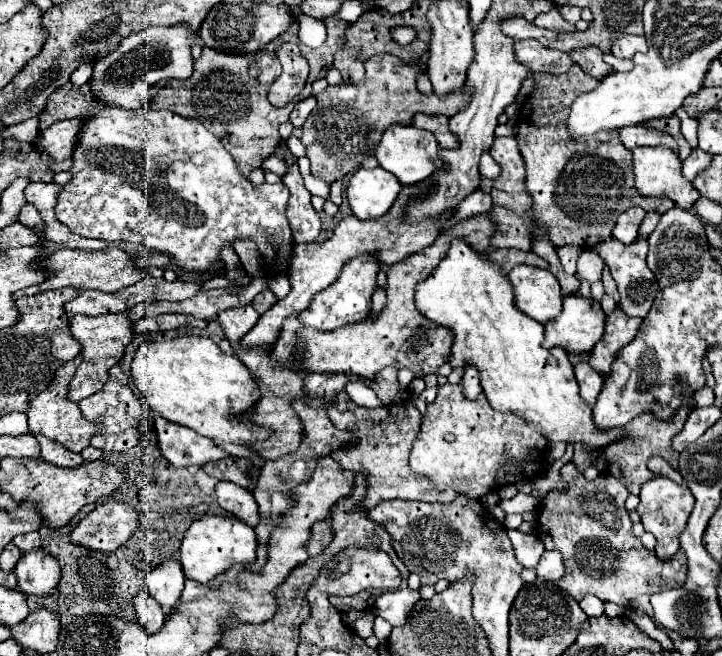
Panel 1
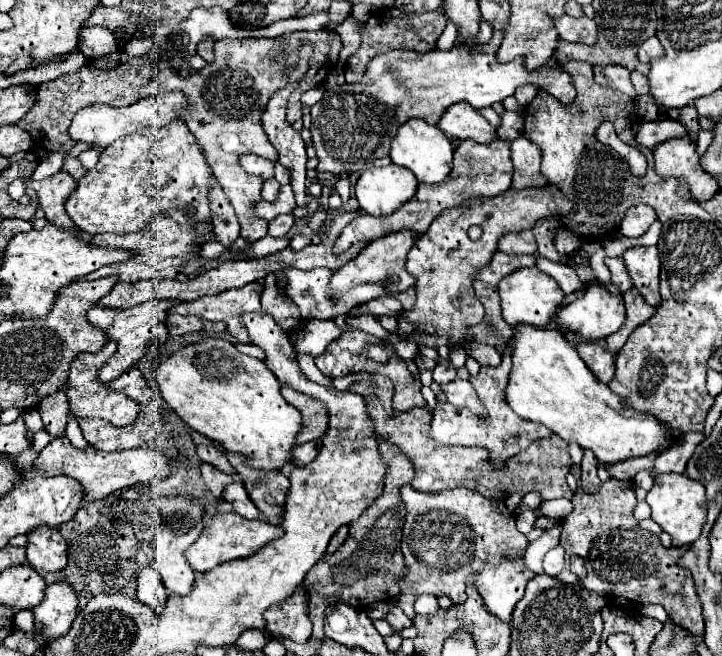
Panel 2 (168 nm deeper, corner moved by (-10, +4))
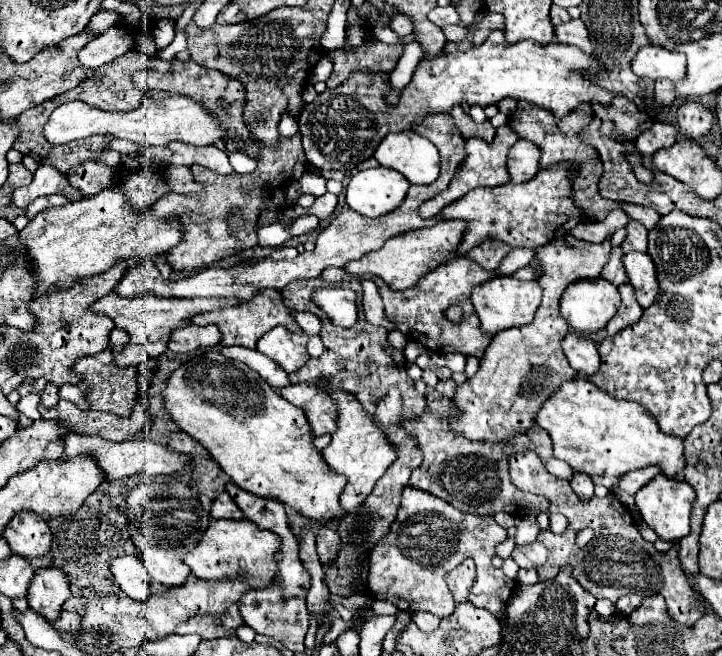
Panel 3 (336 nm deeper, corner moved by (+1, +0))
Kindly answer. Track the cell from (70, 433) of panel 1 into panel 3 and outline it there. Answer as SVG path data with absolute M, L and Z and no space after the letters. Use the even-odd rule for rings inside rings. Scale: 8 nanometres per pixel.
M114 328L112 334L110 334L110 344L104 352L80 358L72 366L72 374L82 378L82 384L86 388L86 402L90 404L90 410L112 412L120 418L126 418L126 416L132 414L132 404L134 404L134 398L138 394L138 368L134 368L134 366L132 368L112 366L116 352L120 352L120 348L124 348L126 342L128 342L128 338L118 328Z

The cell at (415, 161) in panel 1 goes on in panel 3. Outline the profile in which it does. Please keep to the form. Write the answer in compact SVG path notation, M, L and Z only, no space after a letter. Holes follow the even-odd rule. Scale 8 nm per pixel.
M408 132L388 134L374 152L384 166L400 172L410 184L432 184L440 174L440 154L428 138Z

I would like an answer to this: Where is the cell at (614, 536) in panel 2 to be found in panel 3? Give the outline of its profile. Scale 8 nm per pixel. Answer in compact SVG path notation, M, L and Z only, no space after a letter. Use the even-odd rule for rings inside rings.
M514 452L510 456L510 478L522 492L546 496L550 502L550 510L560 512L568 518L568 530L562 536L556 536L552 532L538 534L538 542L542 542L550 550L548 564L544 564L544 568L540 568L538 572L542 582L554 578L564 566L570 564L574 578L596 598L608 598L616 602L618 598L628 594L638 594L640 598L662 594L666 598L670 618L678 624L692 626L702 616L702 612L698 610L696 594L692 592L692 586L688 584L688 578L684 576L678 562L678 544L672 544L666 554L660 554L654 544L642 540L632 518L628 516L628 520L624 520L626 510L616 494L610 492L604 498L592 496L590 502L582 502L572 492L568 480L560 480L548 472L536 452ZM582 528L594 530L594 538L584 548L576 546L574 542L574 532L580 532Z

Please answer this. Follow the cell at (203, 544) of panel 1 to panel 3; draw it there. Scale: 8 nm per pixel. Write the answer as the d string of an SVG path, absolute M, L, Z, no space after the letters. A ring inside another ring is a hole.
M212 520L202 540L188 554L184 554L182 562L196 578L222 580L224 576L248 576L248 580L252 580L252 588L264 588L278 572L274 562L278 544L280 536L270 530L256 528L250 520Z

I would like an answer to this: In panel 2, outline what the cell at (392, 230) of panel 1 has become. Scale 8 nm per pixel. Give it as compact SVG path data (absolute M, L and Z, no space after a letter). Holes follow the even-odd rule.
M463 140L457 148L455 148L455 156L453 156L453 168L451 174L447 176L447 180L439 182L439 184L419 184L415 196L411 200L407 200L407 204L399 206L391 216L367 216L361 214L359 218L355 218L339 236L339 240L335 242L335 252L345 252L351 244L359 242L359 240L377 240L381 236L387 236L391 232L399 232L403 228L409 228L415 234L423 234L429 224L447 208L455 208L461 202L465 202L471 196L497 196L501 192L505 192L511 186L511 176L513 176L513 164L509 158L509 140L495 140L491 144L479 144L475 140Z

